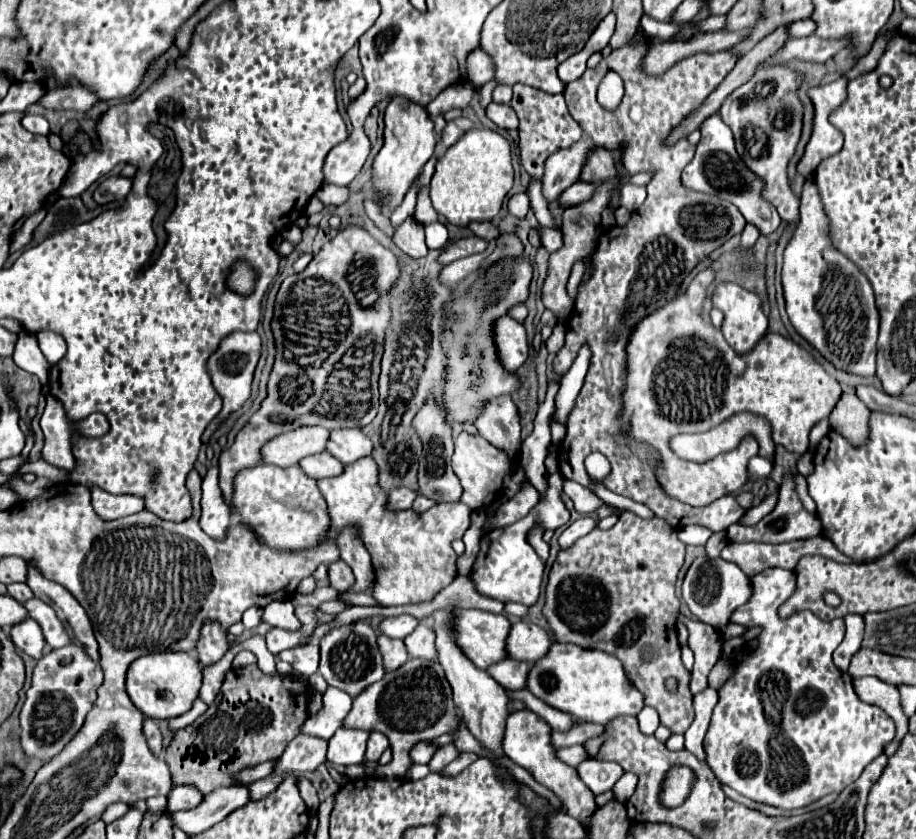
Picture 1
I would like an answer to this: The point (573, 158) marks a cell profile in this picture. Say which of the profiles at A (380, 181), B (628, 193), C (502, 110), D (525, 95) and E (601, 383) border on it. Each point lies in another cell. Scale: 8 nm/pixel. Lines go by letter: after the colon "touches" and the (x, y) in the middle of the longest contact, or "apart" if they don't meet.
A: apart
B: apart
C: apart
D: touches (556, 151)
E: touches (590, 139)

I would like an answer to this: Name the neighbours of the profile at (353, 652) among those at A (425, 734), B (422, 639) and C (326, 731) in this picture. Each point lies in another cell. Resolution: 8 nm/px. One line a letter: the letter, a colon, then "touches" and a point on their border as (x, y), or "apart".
A: touches (369, 685)
B: apart
C: touches (341, 689)

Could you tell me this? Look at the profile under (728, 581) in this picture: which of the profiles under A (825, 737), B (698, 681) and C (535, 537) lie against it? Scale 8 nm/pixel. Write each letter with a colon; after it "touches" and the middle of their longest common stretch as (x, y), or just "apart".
A: touches (743, 602)
B: touches (709, 625)
C: apart

